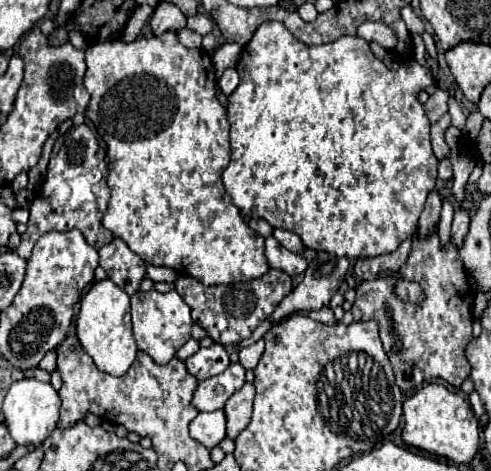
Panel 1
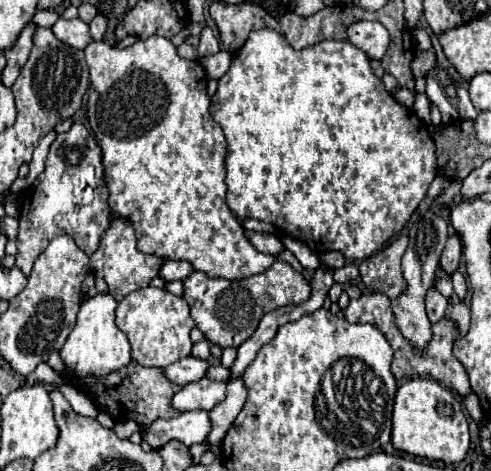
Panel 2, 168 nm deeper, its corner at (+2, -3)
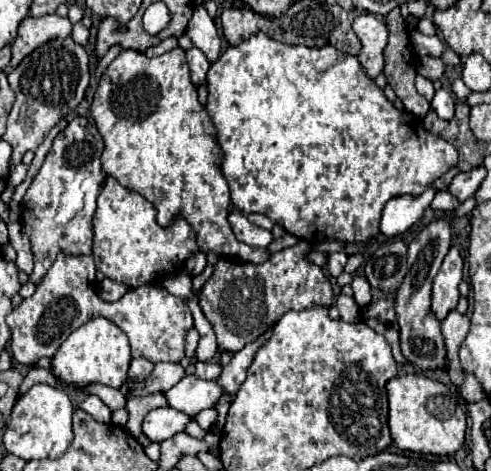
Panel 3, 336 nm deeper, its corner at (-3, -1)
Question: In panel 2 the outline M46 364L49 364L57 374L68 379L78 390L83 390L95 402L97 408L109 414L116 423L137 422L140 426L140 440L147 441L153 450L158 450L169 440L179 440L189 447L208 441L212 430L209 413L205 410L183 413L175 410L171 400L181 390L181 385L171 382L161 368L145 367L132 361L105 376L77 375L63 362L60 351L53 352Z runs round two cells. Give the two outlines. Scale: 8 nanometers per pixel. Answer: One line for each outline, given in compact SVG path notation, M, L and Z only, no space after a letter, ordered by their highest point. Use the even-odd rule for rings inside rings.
M60 351L53 352L46 364L49 364L50 368L53 368L57 374L68 379L78 390L83 390L95 402L97 408L109 414L116 423L137 422L140 426L140 432L142 432L156 420L170 419L181 415L181 412L175 410L171 404L173 396L181 390L181 385L171 382L161 368L145 367L132 361L127 366L109 372L105 376L77 375L72 368L63 362Z
M193 410L170 419L154 421L149 428L140 432L140 440L147 441L153 450L158 450L169 440L179 440L190 447L206 443L211 430L209 413L205 410Z

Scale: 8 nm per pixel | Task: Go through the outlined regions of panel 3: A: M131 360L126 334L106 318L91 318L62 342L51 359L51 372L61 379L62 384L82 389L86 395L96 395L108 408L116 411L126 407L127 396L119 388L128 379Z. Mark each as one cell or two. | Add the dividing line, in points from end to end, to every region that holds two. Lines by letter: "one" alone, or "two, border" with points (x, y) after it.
A: two, border (82, 389), (92, 383), (110, 385), (118, 389)

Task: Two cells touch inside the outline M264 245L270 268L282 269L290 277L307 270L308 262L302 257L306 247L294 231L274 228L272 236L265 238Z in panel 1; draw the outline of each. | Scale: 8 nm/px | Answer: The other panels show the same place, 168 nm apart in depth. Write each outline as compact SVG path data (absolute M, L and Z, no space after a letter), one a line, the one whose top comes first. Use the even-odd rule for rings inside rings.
M274 228L272 237L275 237L283 247L286 247L293 253L297 253L297 255L302 255L304 253L304 249L306 249L301 237L299 237L297 233L294 233L294 231Z
M266 237L264 245L270 268L282 269L290 277L295 277L299 273L303 274L307 270L308 262L305 261L306 259L302 255L297 255L297 253L283 247L275 237Z

